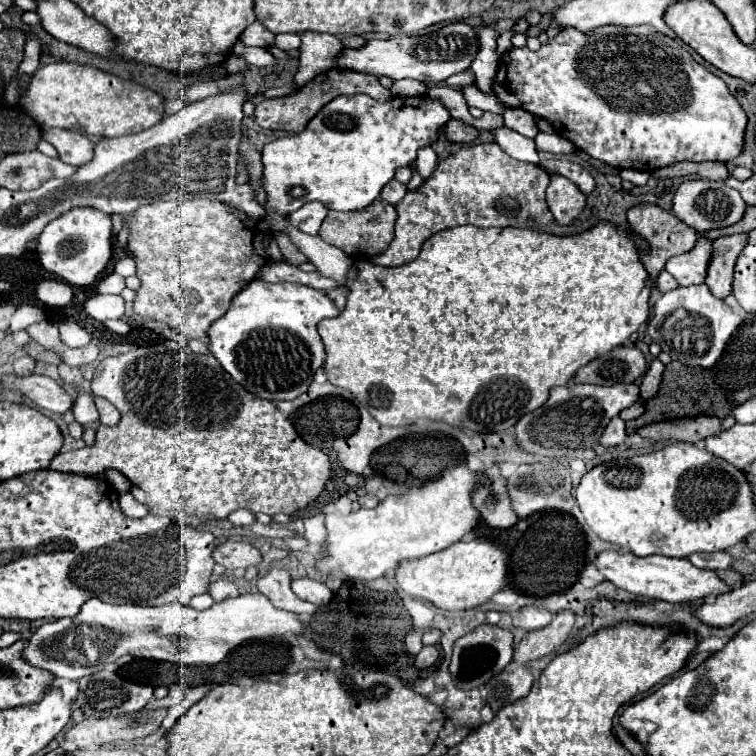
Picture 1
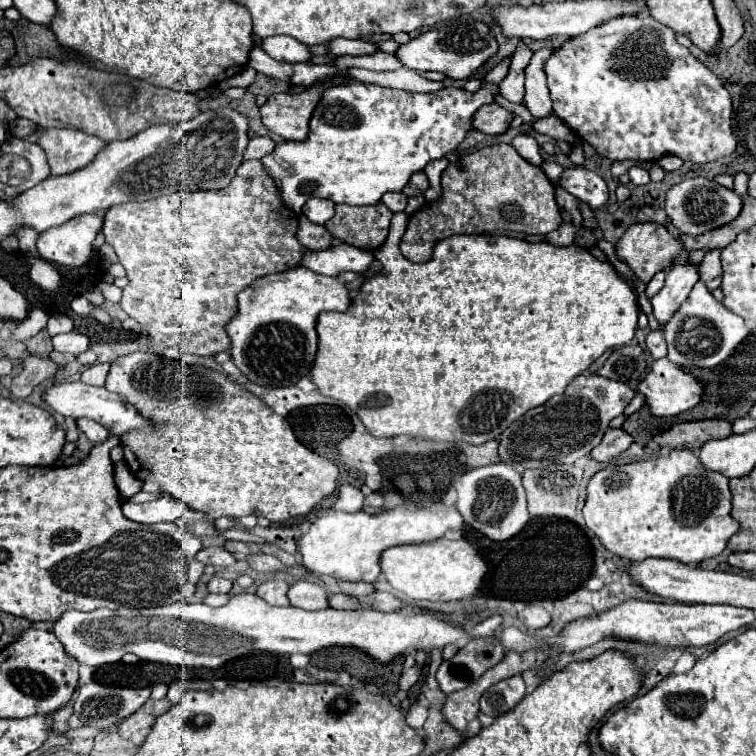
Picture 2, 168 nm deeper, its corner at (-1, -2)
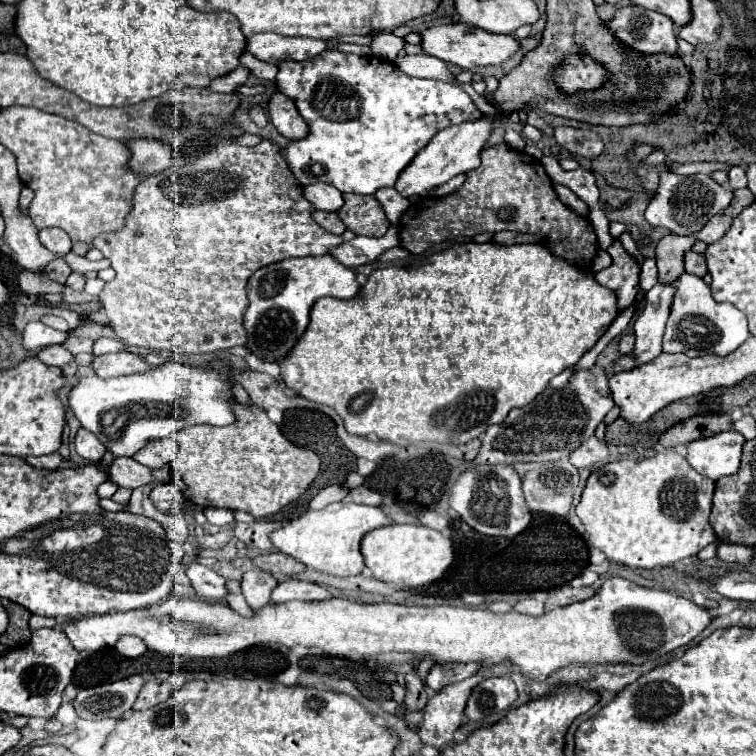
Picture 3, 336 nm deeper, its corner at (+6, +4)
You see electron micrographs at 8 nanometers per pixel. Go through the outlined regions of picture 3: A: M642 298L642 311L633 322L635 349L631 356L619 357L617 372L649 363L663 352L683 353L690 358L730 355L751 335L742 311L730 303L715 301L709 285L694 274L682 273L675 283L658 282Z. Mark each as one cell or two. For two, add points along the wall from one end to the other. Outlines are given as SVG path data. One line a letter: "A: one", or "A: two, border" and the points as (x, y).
A: two, border (675, 283), (676, 290), (671, 301), (669, 316), (662, 336), (663, 351)

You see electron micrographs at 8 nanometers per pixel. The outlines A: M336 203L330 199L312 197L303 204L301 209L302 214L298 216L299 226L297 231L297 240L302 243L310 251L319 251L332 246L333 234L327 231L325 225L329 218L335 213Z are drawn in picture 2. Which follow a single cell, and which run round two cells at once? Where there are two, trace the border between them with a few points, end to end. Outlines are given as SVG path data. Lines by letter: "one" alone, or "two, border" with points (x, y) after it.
A: two, border (301, 214), (304, 214), (314, 223), (324, 226)

